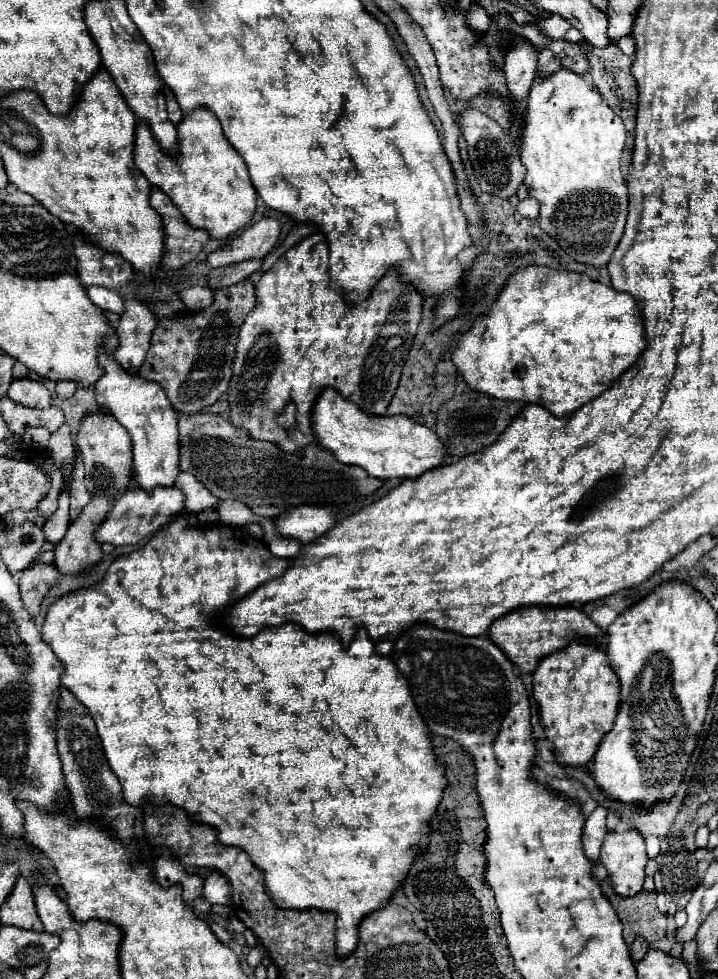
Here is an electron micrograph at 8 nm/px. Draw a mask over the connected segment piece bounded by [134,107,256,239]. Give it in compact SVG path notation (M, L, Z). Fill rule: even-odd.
M198 107L196 111L184 113L182 121L176 125L176 131L176 155L166 155L166 151L154 143L150 127L146 127L146 123L136 123L136 167L144 173L150 185L170 195L172 203L182 211L192 227L206 229L212 237L222 239L248 225L256 209L256 189L252 187L246 163L226 141L218 117L206 107Z

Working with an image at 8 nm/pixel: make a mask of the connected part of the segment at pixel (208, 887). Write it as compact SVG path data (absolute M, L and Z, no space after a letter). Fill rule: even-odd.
M212 871L211 875L206 878L202 897L210 903L230 903L230 883L226 883L226 877L219 871Z

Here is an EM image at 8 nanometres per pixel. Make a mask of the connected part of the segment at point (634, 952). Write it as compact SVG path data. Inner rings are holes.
M638 935L638 937L634 939L634 943L630 945L630 955L632 955L632 959L638 963L638 961L644 957L644 953L648 951L648 947L650 947L648 941L644 941L642 935Z

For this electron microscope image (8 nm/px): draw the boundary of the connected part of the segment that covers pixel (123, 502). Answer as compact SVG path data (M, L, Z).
M132 487L116 501L104 523L98 527L96 539L100 543L112 543L112 545L136 545L154 531L158 531L162 525L166 525L182 509L184 509L184 493L178 487L154 487L152 493Z

